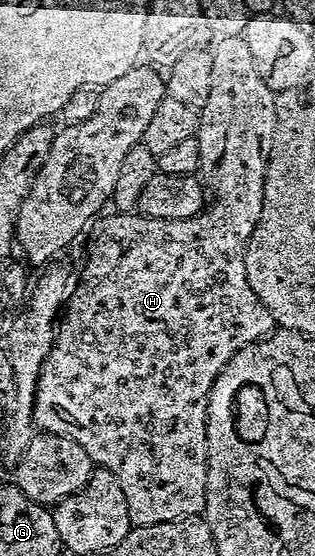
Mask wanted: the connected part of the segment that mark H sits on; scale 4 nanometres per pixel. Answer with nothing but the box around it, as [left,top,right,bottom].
[33,36,278,526]

